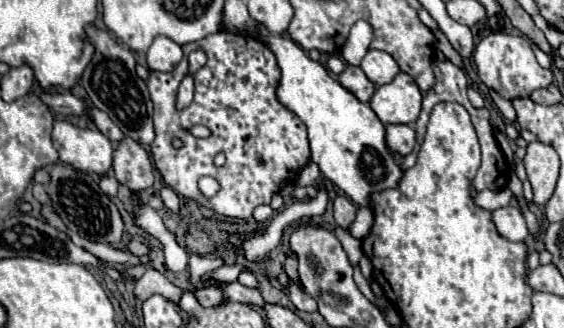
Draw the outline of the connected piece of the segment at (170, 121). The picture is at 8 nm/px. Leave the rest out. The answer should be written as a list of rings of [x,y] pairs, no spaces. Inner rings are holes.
[[[215,32],[199,42],[185,44],[181,64],[173,72],[151,72],[147,86],[155,108],[155,140],[151,144],[151,156],[157,170],[165,184],[177,194],[193,198],[221,216],[239,220],[251,218],[255,206],[269,204],[281,184],[295,182],[301,166],[309,162],[305,124],[295,112],[283,108],[275,96],[275,88],[279,86],[275,54],[253,36]],[[193,50],[203,50],[207,62],[195,72],[193,102],[187,108],[177,110],[177,88],[189,74],[187,56]],[[195,124],[207,126],[211,136],[191,136],[187,130]],[[173,138],[179,138],[183,146],[175,148]],[[219,152],[227,156],[227,162],[221,168],[213,164],[213,158]],[[259,160],[263,160],[263,164]],[[201,176],[213,176],[221,184],[221,190],[213,198],[205,198],[199,192],[197,182]]]

